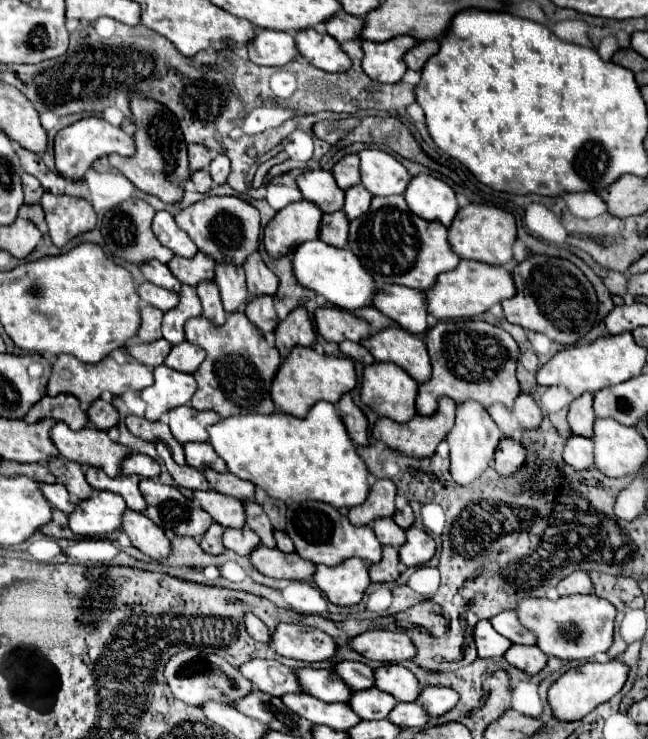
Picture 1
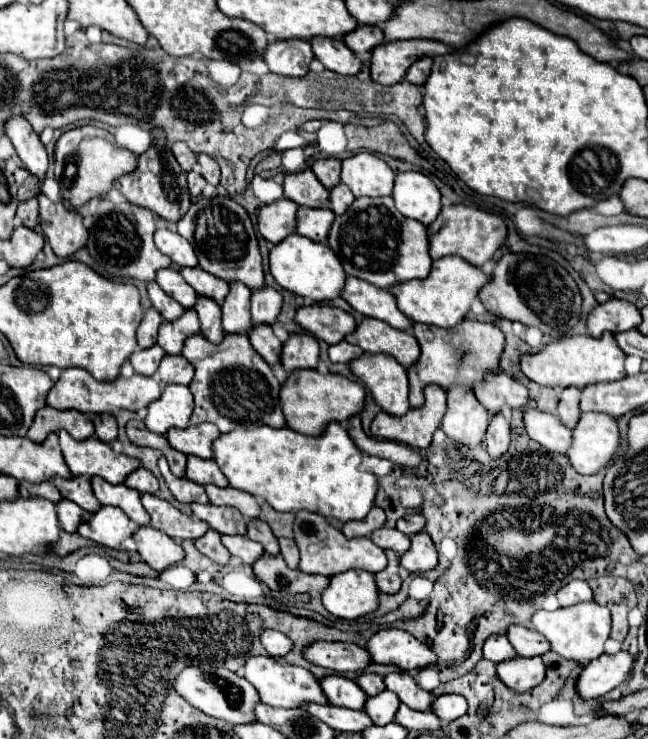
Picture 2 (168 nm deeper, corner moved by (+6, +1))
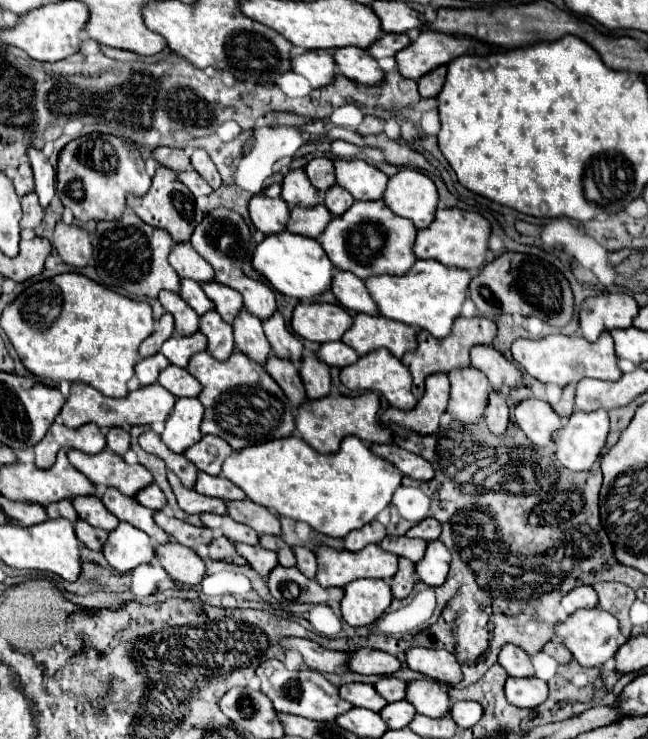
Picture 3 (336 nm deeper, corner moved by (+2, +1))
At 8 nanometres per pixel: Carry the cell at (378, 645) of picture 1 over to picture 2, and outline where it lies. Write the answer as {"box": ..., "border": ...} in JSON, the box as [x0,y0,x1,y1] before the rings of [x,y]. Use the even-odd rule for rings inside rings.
{"box":[366,629,436,671],"border":[[[382,629],[374,633],[366,649],[374,663],[396,665],[402,671],[422,669],[436,663],[436,655],[430,651],[430,647],[402,629]]]}

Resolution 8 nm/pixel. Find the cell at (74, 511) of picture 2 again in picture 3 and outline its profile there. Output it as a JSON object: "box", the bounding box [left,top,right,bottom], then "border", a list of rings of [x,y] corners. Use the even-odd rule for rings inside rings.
{"box":[74,519,108,551],"border":[[[78,519],[78,523],[74,523],[74,529],[76,529],[76,535],[78,539],[92,551],[102,551],[102,545],[106,543],[106,537],[108,533],[102,531],[102,529],[92,529],[92,525],[88,525],[86,521]]]}

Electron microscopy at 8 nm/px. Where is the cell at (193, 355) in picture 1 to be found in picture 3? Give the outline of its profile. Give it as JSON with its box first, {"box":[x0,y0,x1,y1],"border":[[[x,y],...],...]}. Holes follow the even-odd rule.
{"box":[158,365,200,397],"border":[[[168,365],[158,379],[160,385],[164,385],[164,389],[168,389],[174,397],[198,397],[200,395],[200,383],[186,371],[186,369],[178,369],[174,365]]]}

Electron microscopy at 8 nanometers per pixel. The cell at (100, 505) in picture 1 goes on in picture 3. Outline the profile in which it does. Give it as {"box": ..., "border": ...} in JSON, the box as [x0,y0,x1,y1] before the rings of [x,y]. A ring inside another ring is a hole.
{"box":[104,523,154,573],"border":[[[120,523],[114,533],[108,535],[104,557],[112,569],[128,573],[140,563],[150,563],[154,559],[154,549],[154,541],[146,533],[128,523]]]}

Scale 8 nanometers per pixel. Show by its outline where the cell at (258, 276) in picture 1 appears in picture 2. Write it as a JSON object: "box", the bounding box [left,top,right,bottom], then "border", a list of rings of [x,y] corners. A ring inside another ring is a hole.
{"box":[250,285,282,325],"border":[[[264,285],[262,289],[252,289],[252,299],[250,299],[250,311],[252,311],[252,321],[254,323],[268,323],[272,325],[274,319],[278,317],[278,311],[282,307],[282,295]]]}

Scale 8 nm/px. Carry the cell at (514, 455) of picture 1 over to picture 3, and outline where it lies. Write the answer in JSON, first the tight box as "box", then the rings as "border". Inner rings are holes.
{"box":[484,393,508,435],"border":[[[490,393],[488,407],[484,413],[484,419],[494,435],[502,435],[508,427],[508,405],[504,399],[504,393]]]}

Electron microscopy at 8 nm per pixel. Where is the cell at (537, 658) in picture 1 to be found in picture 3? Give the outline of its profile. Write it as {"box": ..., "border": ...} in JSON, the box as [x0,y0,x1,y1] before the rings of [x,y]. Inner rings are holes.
{"box":[506,677,548,707],"border":[[[508,677],[506,697],[516,707],[536,707],[546,701],[548,685],[538,677],[526,677],[526,679]]]}

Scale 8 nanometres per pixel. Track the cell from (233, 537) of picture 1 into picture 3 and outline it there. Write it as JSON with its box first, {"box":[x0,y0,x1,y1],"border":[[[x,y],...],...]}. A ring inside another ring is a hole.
{"box":[236,543,278,579],"border":[[[238,543],[236,545],[236,551],[248,559],[250,567],[260,573],[264,579],[270,575],[270,571],[278,565],[278,555],[274,551],[266,551],[262,549],[260,545],[258,547],[252,547],[252,545],[244,545],[244,543]]]}

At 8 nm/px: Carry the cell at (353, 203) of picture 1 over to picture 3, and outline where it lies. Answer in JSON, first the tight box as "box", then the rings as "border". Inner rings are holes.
{"box":[326,185,354,215],"border":[[[334,185],[326,191],[326,209],[332,213],[332,215],[342,215],[350,205],[354,203],[354,197],[350,197],[350,193],[346,193],[346,189]]]}

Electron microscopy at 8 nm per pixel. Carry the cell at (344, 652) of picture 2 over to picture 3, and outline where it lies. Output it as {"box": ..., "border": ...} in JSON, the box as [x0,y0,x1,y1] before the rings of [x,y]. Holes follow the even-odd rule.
{"box":[348,649,402,675],"border":[[[358,649],[350,653],[348,667],[354,673],[362,673],[362,675],[394,675],[396,671],[402,669],[402,663],[394,655],[384,651]]]}

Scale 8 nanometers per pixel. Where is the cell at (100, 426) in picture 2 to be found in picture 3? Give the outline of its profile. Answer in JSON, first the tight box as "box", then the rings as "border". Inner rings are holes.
{"box":[106,427,130,455],"border":[[[118,427],[108,429],[106,441],[108,441],[108,449],[114,451],[116,455],[124,455],[130,449],[130,433],[126,429],[118,429]]]}

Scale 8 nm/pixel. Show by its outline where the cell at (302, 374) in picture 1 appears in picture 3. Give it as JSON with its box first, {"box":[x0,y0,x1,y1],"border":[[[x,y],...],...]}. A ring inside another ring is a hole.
{"box":[296,391,392,453],"border":[[[372,391],[362,393],[358,397],[328,395],[318,401],[306,401],[302,407],[298,407],[296,429],[300,437],[320,453],[336,453],[338,445],[342,443],[342,437],[348,435],[356,435],[366,443],[392,443],[392,431],[376,421],[378,407],[380,407],[380,399]]]}

